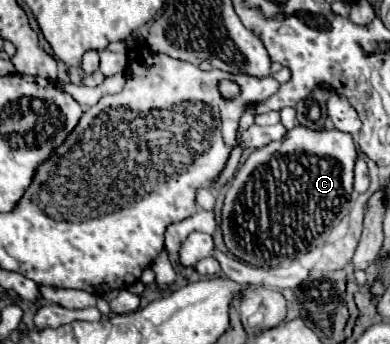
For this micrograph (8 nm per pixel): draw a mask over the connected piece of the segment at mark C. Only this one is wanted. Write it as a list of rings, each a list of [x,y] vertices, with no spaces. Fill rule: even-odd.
[[[296,126],[288,130],[280,142],[270,142],[268,146],[254,150],[230,180],[230,188],[224,198],[220,228],[228,252],[254,268],[270,268],[324,244],[330,230],[340,224],[350,210],[354,162],[356,144],[352,136],[328,128],[312,130]]]

